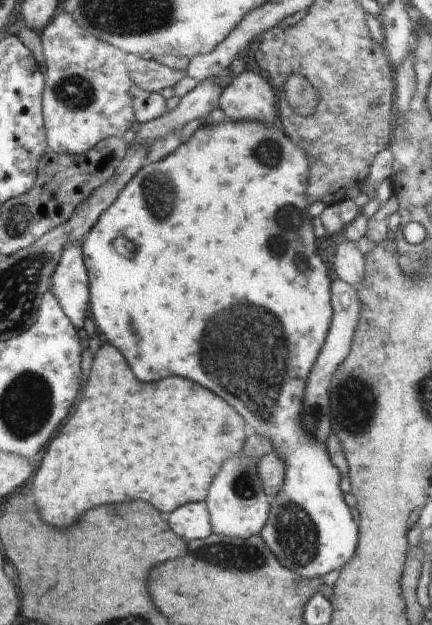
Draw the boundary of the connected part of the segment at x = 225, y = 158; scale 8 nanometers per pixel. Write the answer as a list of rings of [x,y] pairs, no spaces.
[[[230,121],[222,123],[213,123],[211,125],[204,124],[199,127],[188,140],[184,143],[180,143],[180,146],[168,156],[162,158],[158,162],[153,162],[152,164],[147,164],[140,167],[136,174],[123,186],[122,190],[118,193],[116,200],[100,215],[100,218],[96,221],[96,224],[86,233],[86,236],[82,240],[81,249],[83,250],[83,261],[86,265],[87,275],[89,276],[89,310],[91,312],[92,318],[95,320],[96,326],[99,328],[99,332],[103,333],[106,338],[109,339],[110,343],[114,344],[116,348],[120,348],[126,356],[126,360],[130,362],[134,374],[138,380],[142,382],[156,382],[160,378],[170,377],[170,374],[174,376],[184,376],[184,378],[190,378],[206,388],[210,388],[214,394],[218,394],[220,398],[224,398],[232,408],[236,408],[236,412],[250,424],[249,430],[258,434],[260,437],[264,437],[268,440],[270,446],[274,446],[275,452],[282,460],[285,465],[285,475],[282,488],[275,494],[270,500],[270,512],[268,517],[268,522],[264,525],[264,528],[260,531],[260,536],[263,538],[263,541],[266,543],[266,546],[270,549],[270,552],[282,562],[282,566],[286,566],[288,570],[298,574],[299,577],[304,577],[307,579],[315,579],[328,574],[330,570],[338,568],[338,566],[344,566],[352,555],[357,547],[357,542],[359,539],[359,530],[357,529],[356,524],[352,520],[352,515],[350,514],[350,508],[347,507],[346,502],[344,501],[343,492],[340,491],[339,482],[341,480],[341,474],[339,470],[334,466],[334,463],[331,461],[330,455],[327,451],[327,446],[324,441],[321,441],[318,437],[315,437],[315,434],[305,427],[305,424],[302,422],[302,417],[305,414],[304,406],[304,397],[306,390],[307,379],[309,378],[310,370],[313,369],[314,363],[316,362],[318,353],[320,352],[323,342],[326,340],[326,335],[330,326],[330,321],[333,315],[333,308],[331,305],[331,278],[328,275],[328,269],[320,255],[318,255],[317,246],[316,246],[316,237],[312,230],[312,217],[309,213],[310,202],[307,201],[306,192],[309,180],[309,160],[308,156],[305,153],[305,150],[294,144],[290,137],[279,127],[278,123],[263,123],[258,121]]]

